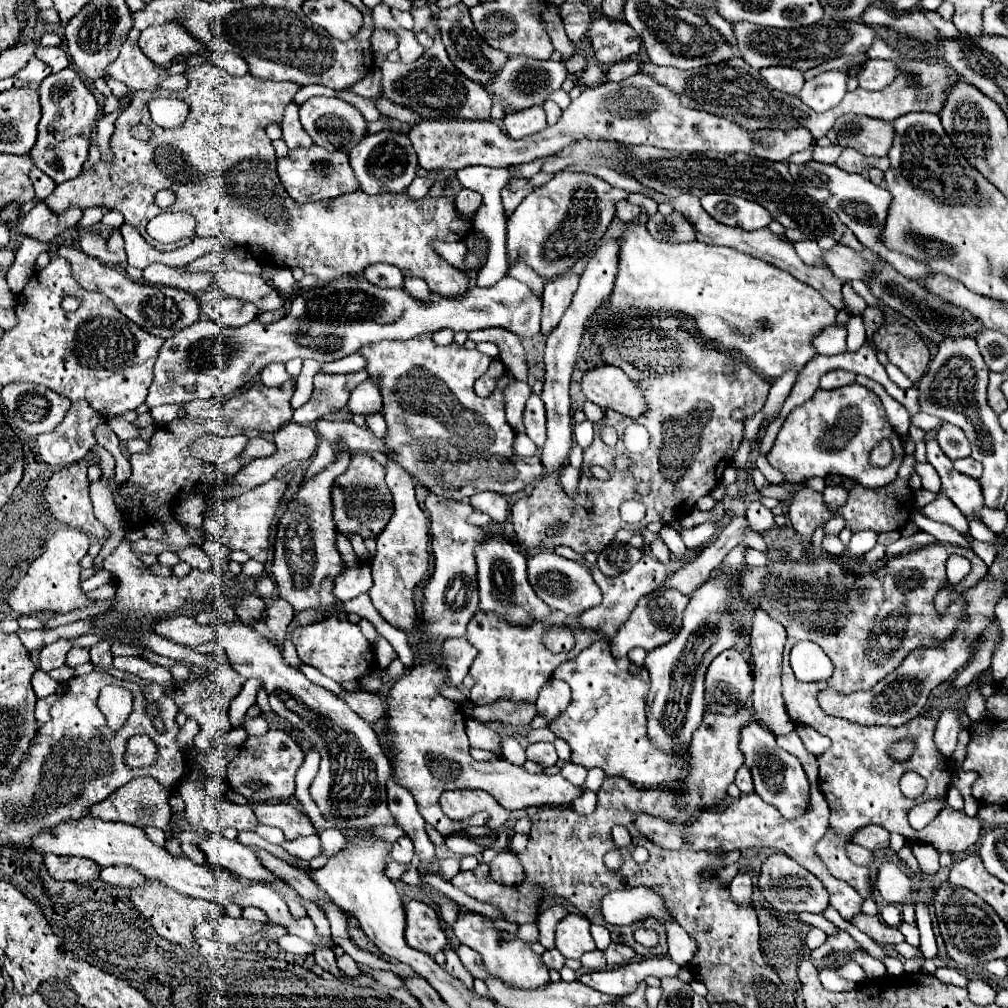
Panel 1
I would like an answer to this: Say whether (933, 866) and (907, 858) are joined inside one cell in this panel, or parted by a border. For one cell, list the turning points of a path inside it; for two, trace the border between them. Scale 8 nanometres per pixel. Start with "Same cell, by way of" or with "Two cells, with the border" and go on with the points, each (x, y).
Two cells, with the border (911, 846), (912, 852), (914, 853), (916, 860), (918, 861), (922, 876)

